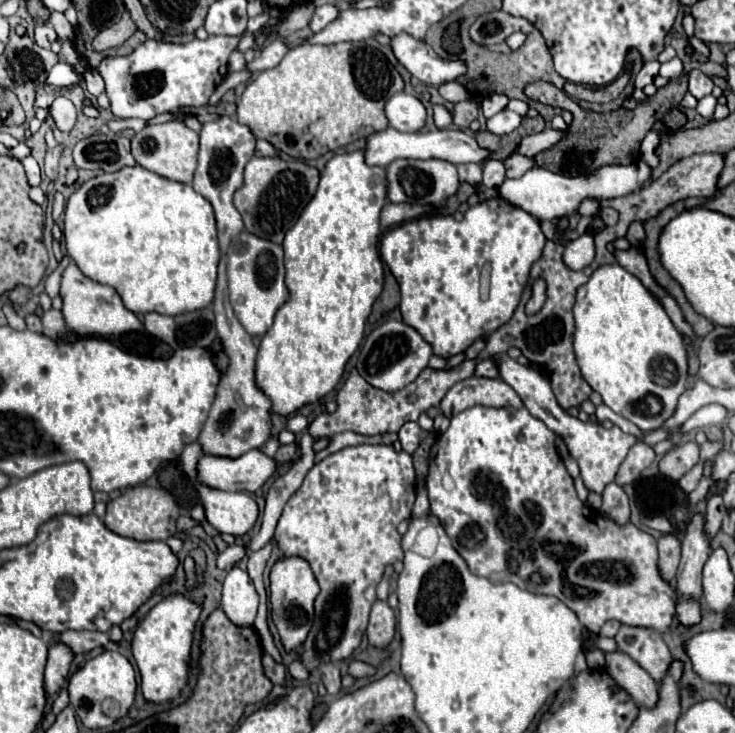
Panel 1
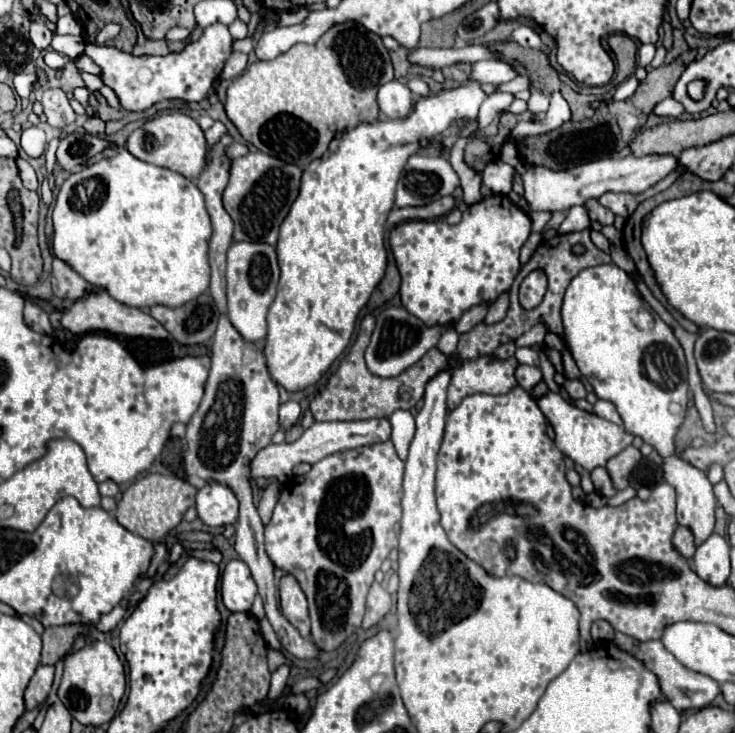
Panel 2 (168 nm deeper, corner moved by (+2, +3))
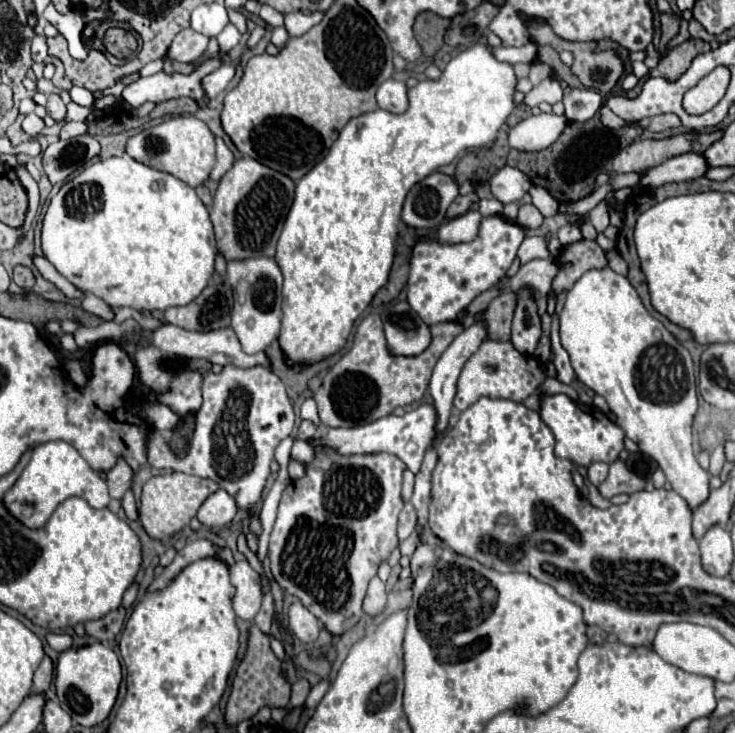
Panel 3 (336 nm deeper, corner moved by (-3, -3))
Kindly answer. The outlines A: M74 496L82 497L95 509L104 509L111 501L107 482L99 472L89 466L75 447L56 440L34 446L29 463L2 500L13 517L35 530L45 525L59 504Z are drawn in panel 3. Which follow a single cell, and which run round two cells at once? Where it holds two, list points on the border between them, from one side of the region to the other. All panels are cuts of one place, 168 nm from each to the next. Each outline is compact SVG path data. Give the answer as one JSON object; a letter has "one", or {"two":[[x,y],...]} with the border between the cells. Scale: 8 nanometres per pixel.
{"A":"one"}

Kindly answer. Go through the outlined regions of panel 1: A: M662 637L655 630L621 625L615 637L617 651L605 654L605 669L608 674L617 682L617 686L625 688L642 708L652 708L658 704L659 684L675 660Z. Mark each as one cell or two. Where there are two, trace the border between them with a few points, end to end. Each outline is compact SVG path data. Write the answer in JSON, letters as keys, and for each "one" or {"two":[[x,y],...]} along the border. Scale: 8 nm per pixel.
{"A":{"two":[[617,649],[619,648],[633,659],[658,685]]}}

